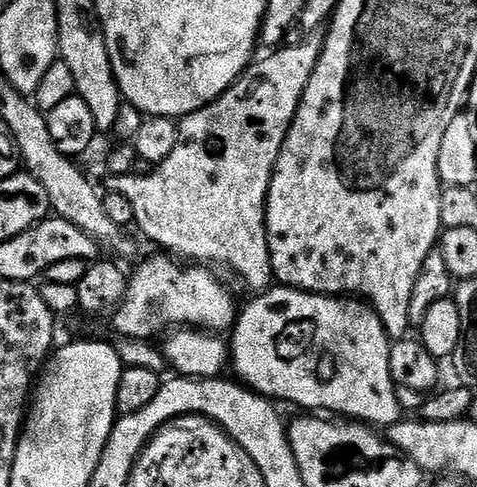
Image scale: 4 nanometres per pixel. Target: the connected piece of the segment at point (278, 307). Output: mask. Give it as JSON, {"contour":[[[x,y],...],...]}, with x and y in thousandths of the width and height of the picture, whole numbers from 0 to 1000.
{"contour":[[[587,583],[532,612],[539,614],[516,637],[512,630],[503,639],[484,680],[484,752],[524,801],[566,821],[591,817],[642,834],[648,846],[688,846],[784,879],[813,879],[843,864],[832,793],[820,772],[820,696],[803,657],[771,620],[740,608],[646,604]]]}

